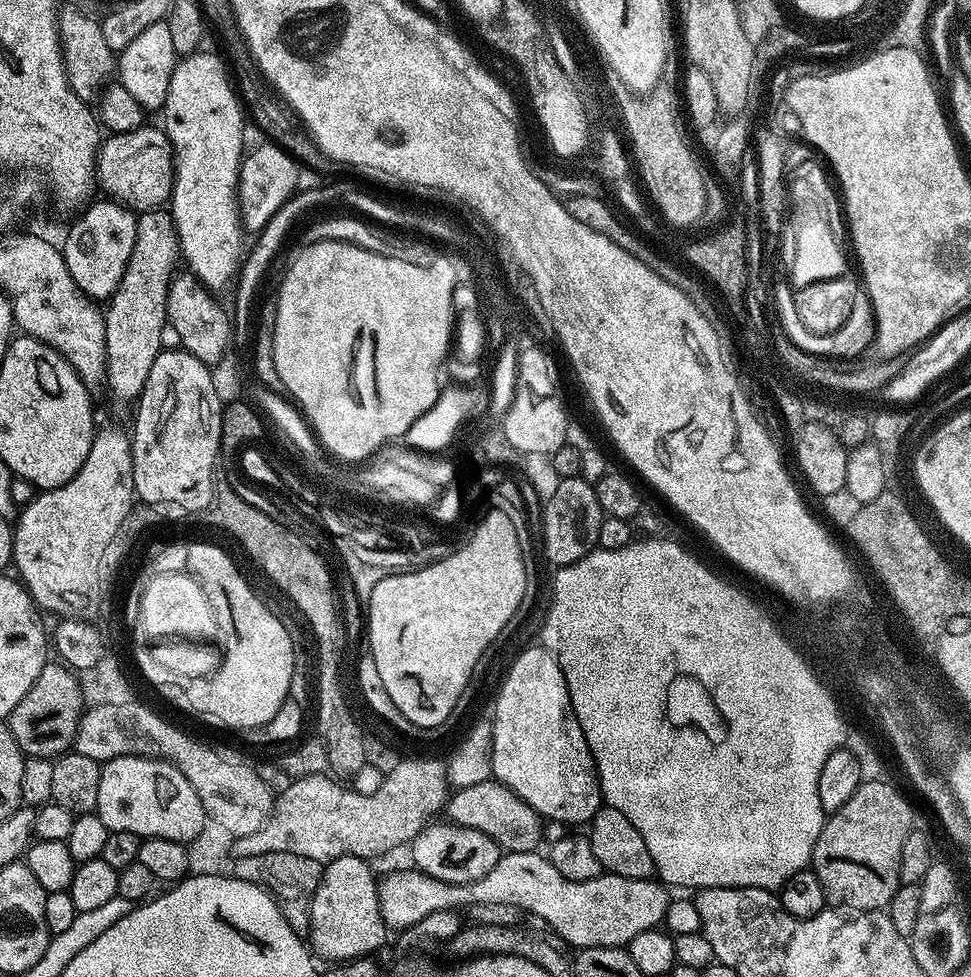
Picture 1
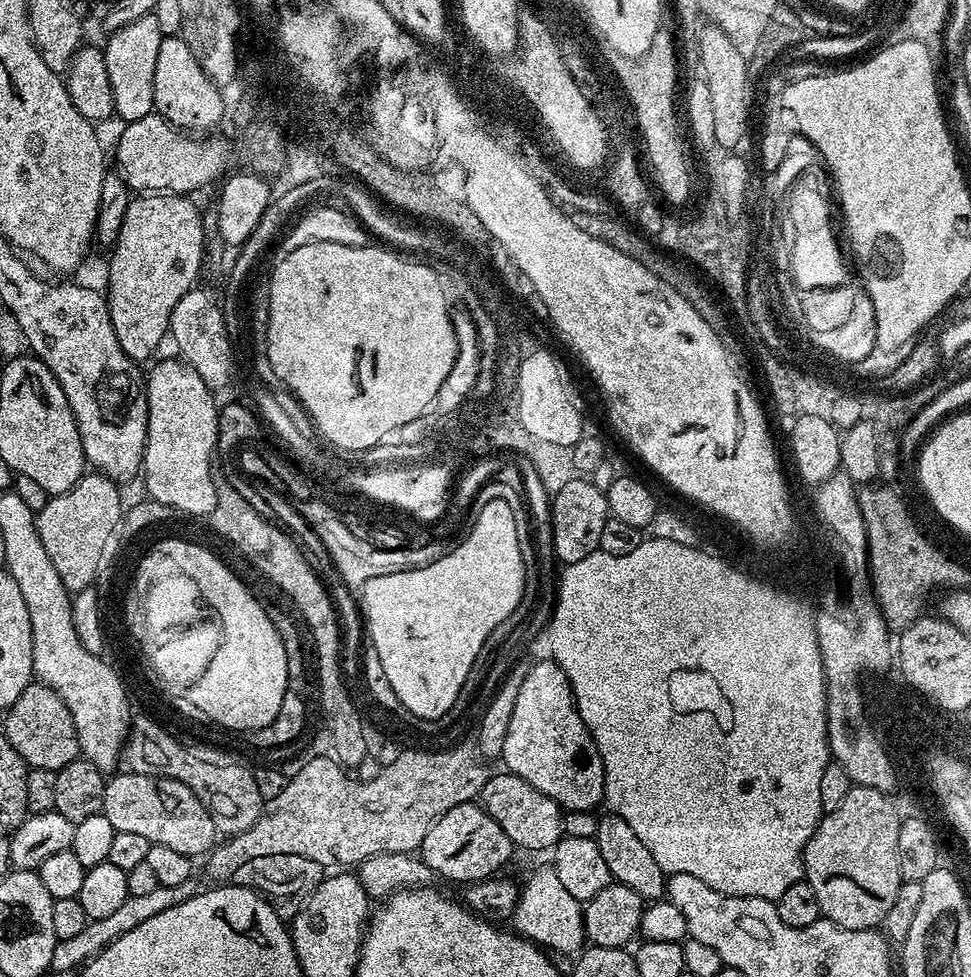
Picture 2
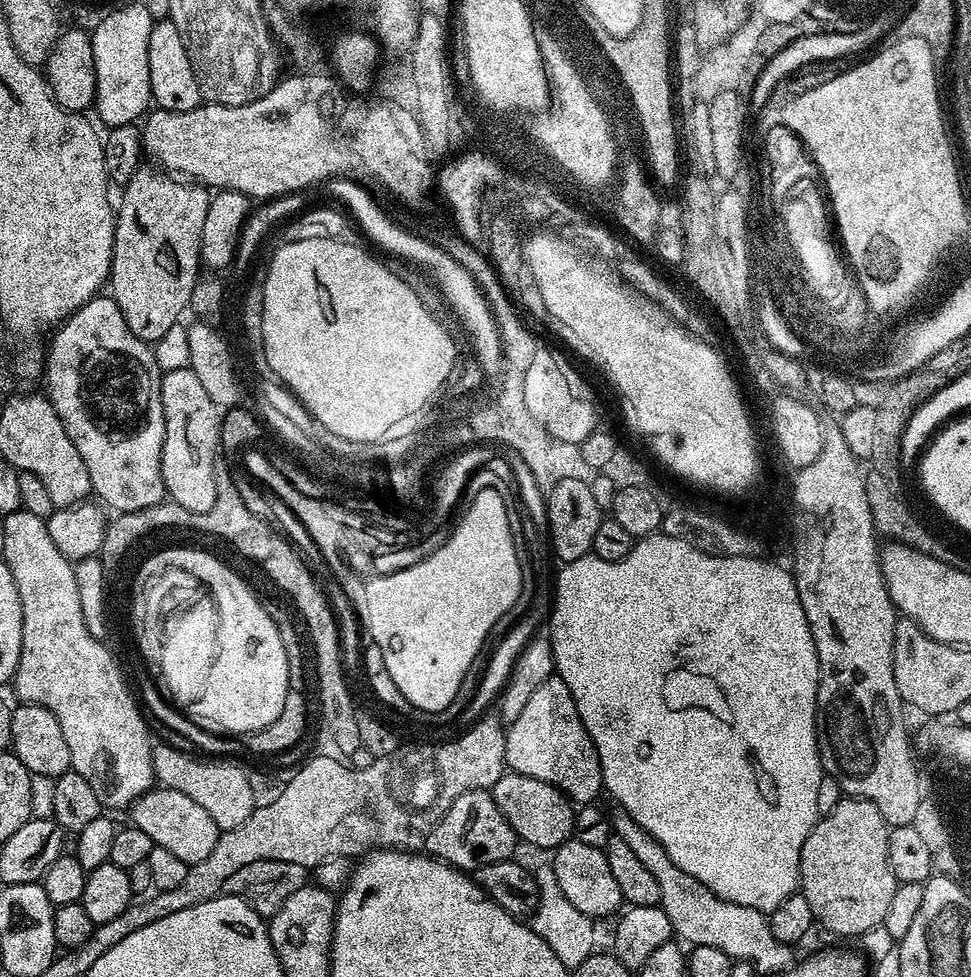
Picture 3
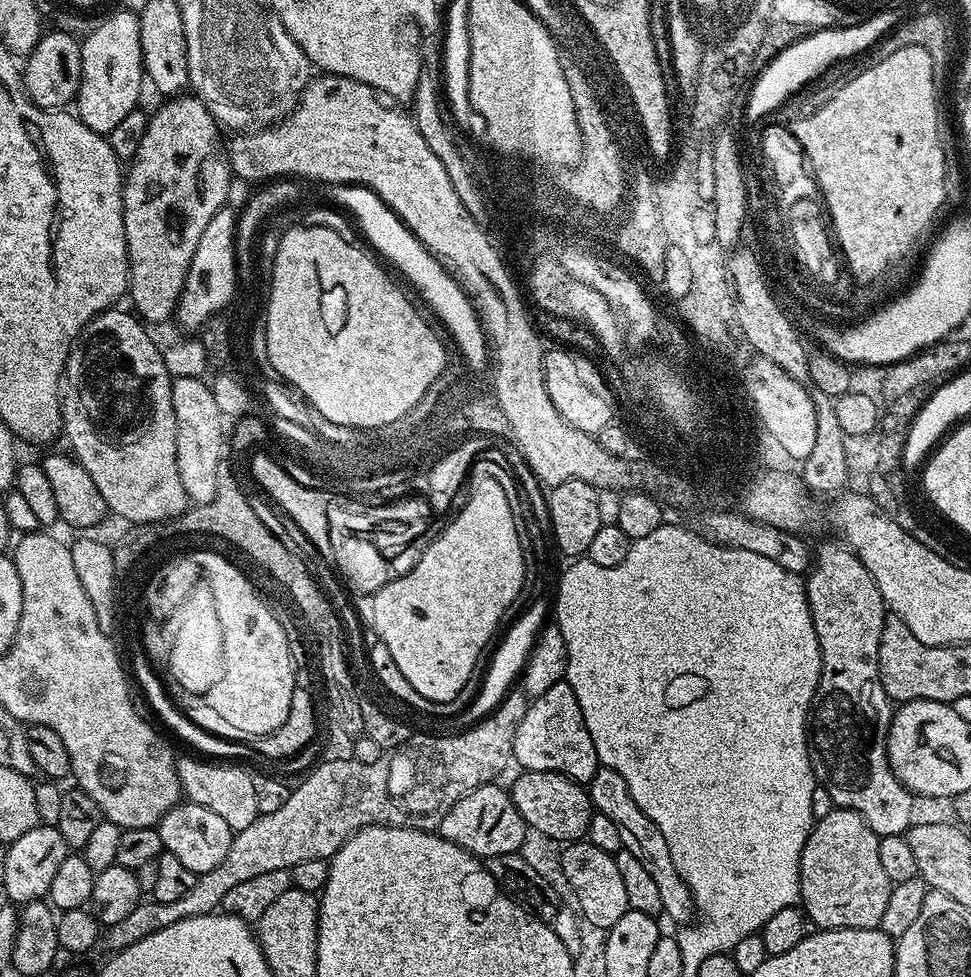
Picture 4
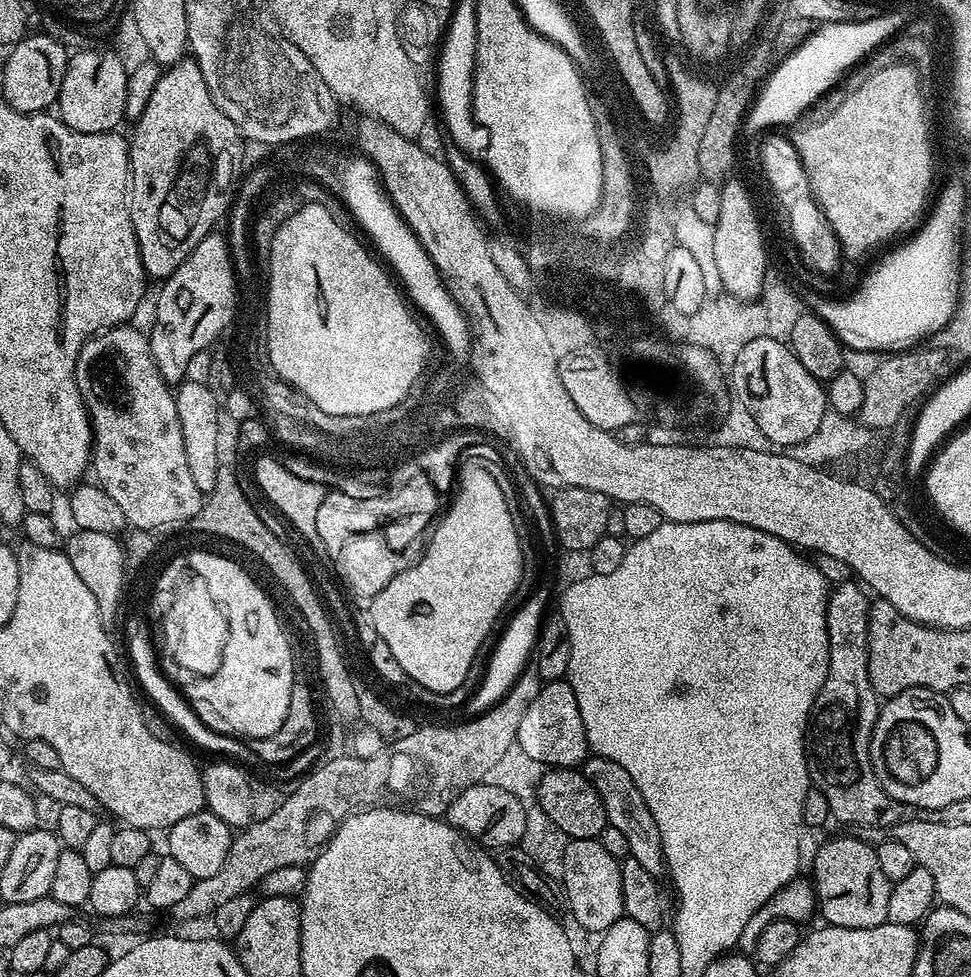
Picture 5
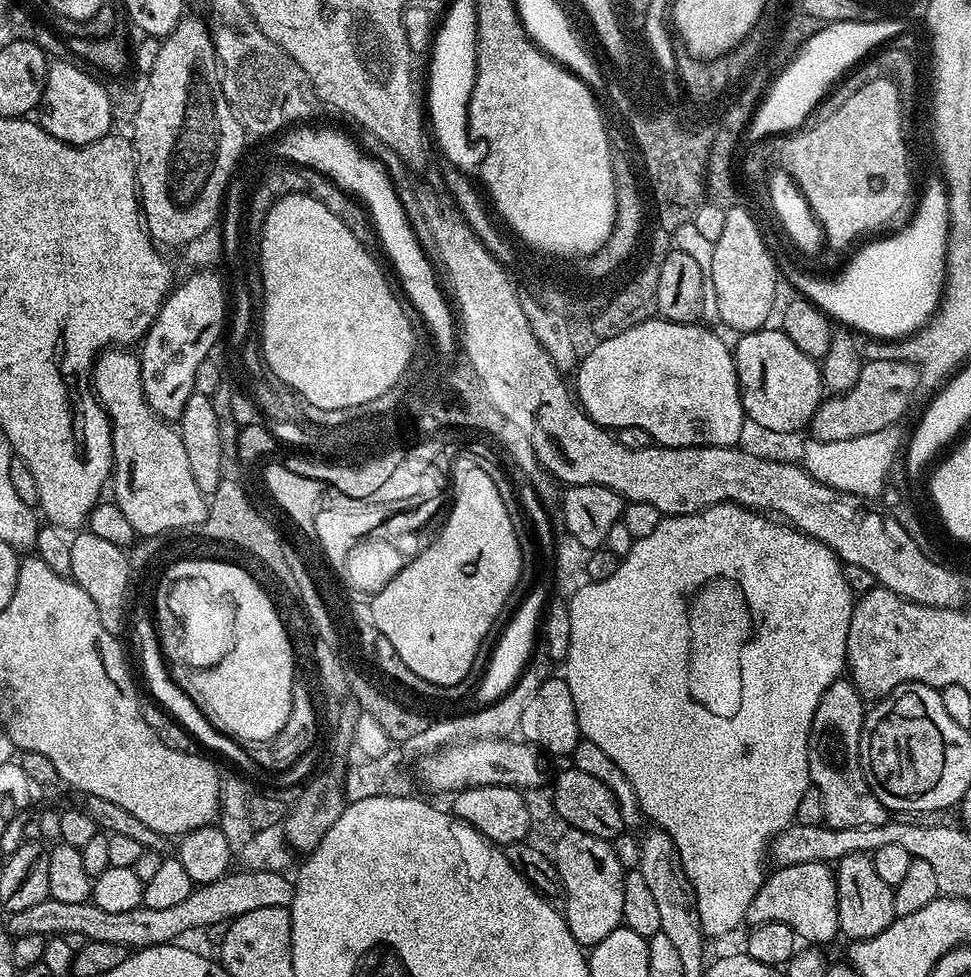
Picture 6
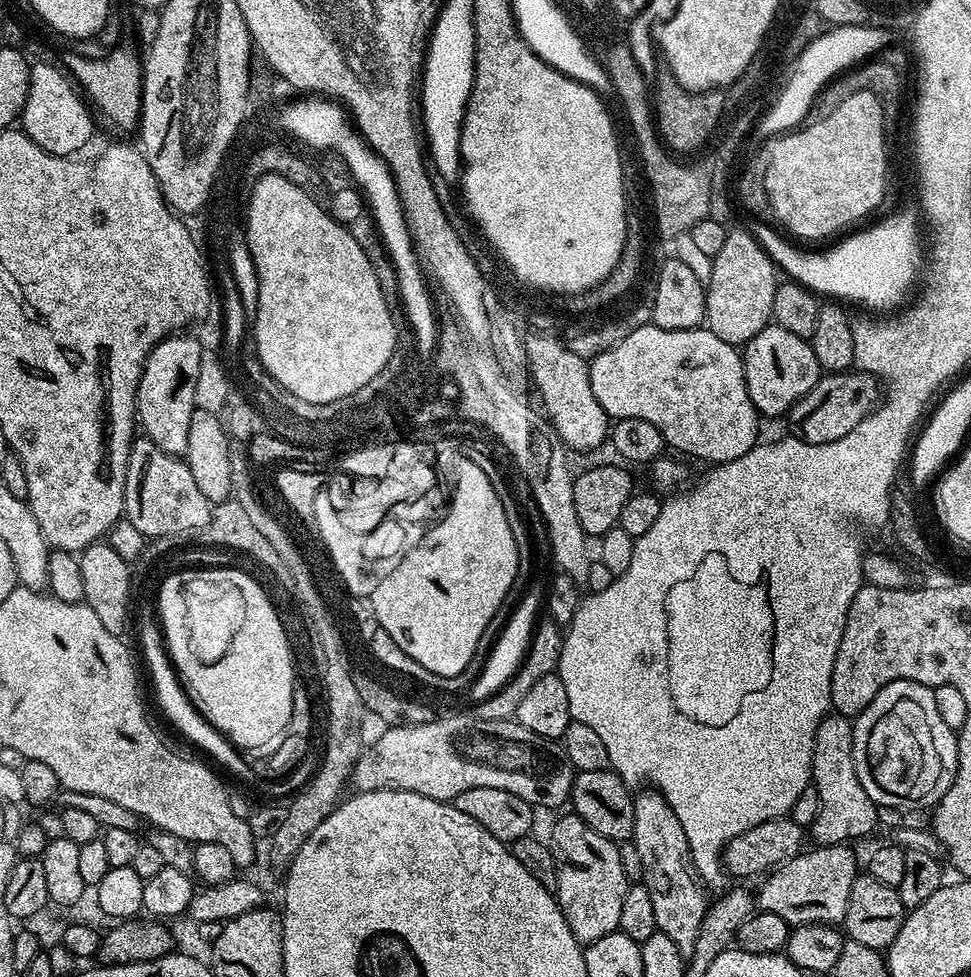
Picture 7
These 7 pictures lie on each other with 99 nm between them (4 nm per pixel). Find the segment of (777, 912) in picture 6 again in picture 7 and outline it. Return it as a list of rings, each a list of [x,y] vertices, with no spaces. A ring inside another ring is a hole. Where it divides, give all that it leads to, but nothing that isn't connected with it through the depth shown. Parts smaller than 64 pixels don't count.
[[[848,844],[812,846],[767,873],[762,880],[764,885],[758,891],[759,911],[778,914],[778,918],[782,918],[789,926],[839,925],[848,909],[850,890],[858,875],[856,856],[850,849]]]

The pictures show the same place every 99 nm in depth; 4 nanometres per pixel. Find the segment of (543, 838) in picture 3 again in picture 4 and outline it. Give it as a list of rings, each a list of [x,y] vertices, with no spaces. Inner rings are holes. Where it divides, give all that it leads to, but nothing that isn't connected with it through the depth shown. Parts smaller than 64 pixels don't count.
[[[542,770],[521,771],[517,780],[511,781],[510,795],[524,823],[534,830],[542,830],[550,838],[561,842],[580,842],[588,835],[593,814],[592,799],[585,785],[578,784],[569,776]]]

